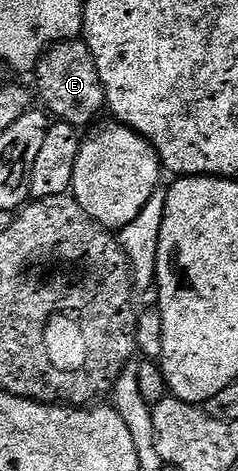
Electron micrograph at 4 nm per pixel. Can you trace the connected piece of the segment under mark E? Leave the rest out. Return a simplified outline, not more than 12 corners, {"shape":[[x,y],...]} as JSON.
{"shape":[[82,38],[39,60],[39,91],[80,129],[107,107],[101,73]]}

